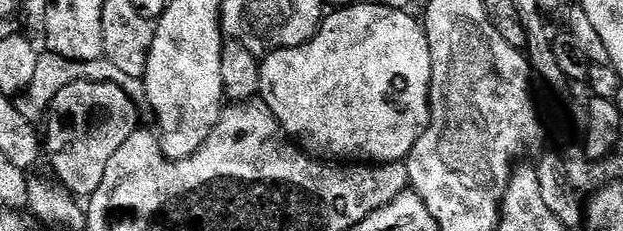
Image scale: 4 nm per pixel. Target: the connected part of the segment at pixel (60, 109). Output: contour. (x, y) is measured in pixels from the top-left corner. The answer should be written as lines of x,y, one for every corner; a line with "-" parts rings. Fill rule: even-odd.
84,79
76,81
62,91
58,91
52,99
44,118
44,153
48,155
50,165
56,173
57,182
79,199
88,199
100,187
104,172
108,167
108,159
124,147
127,139
138,132
138,105
128,95
127,91
116,83

